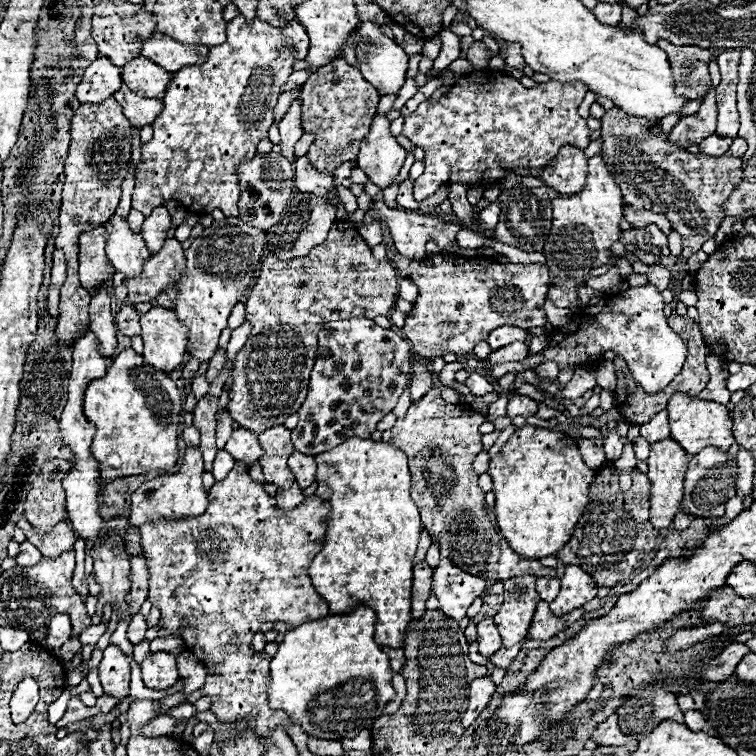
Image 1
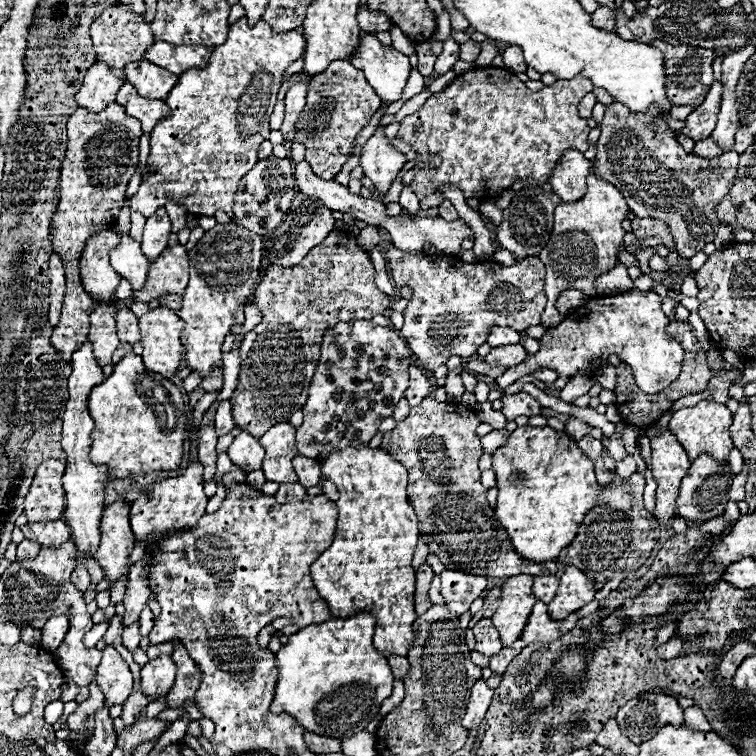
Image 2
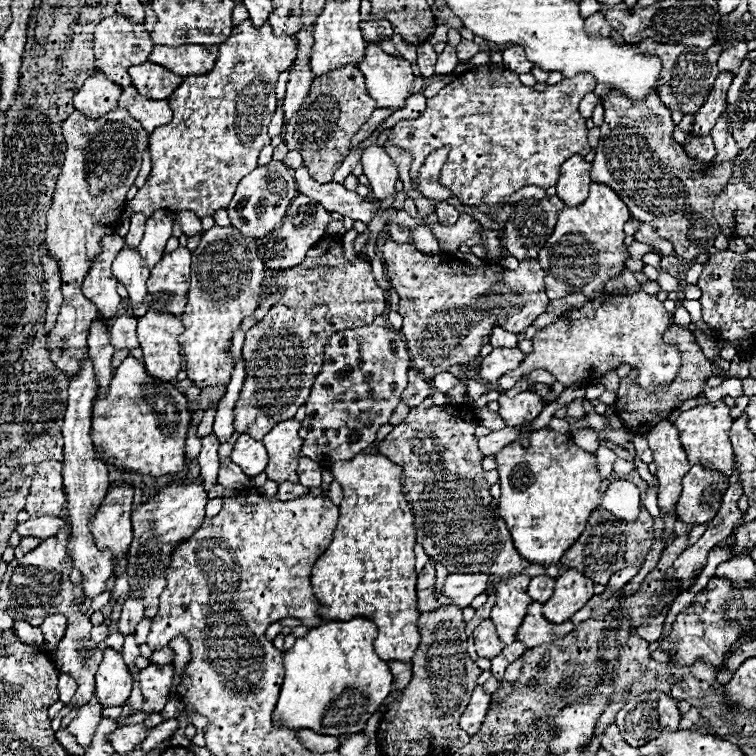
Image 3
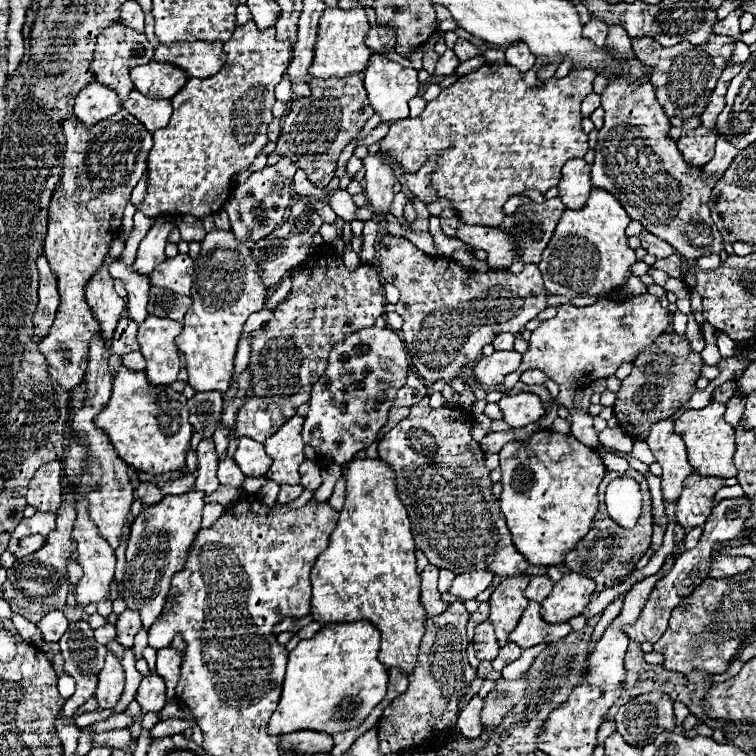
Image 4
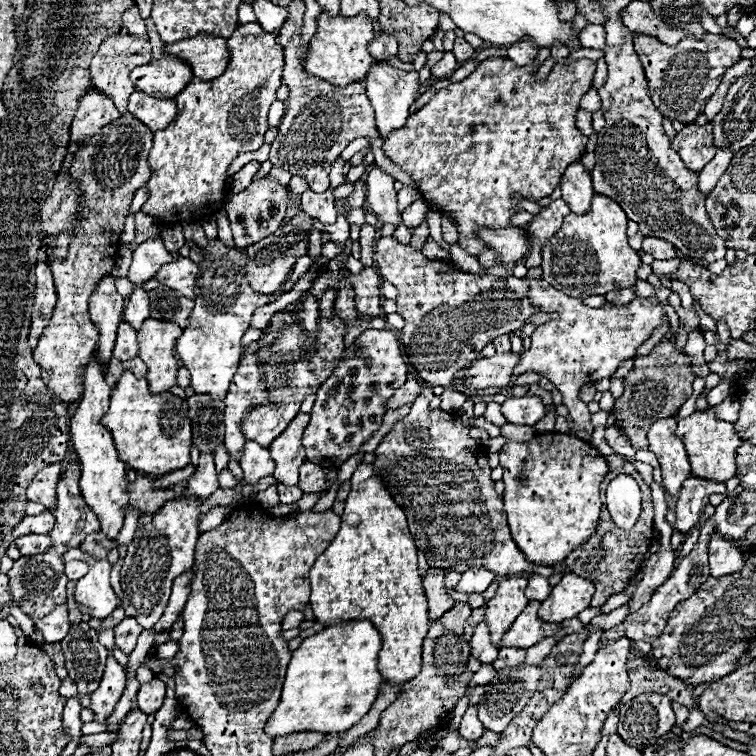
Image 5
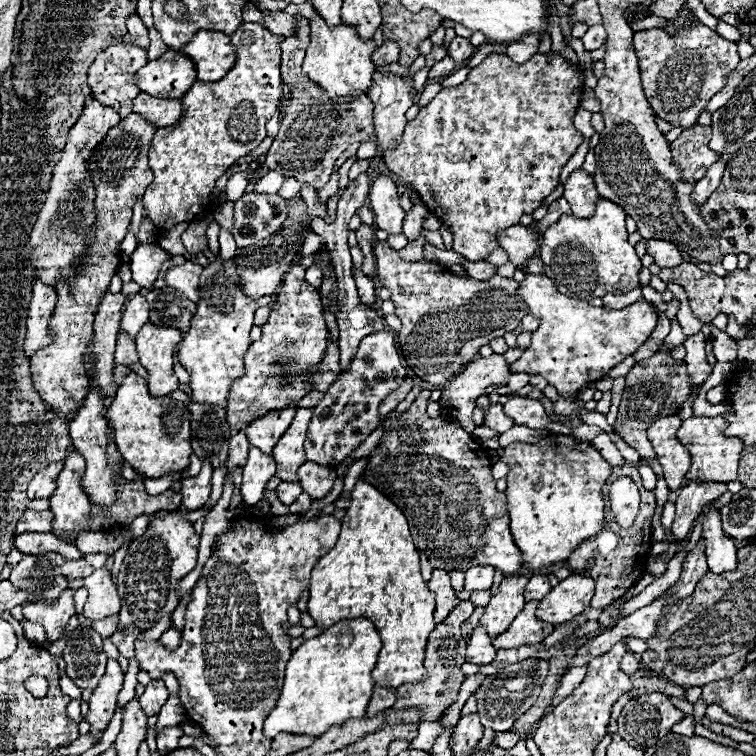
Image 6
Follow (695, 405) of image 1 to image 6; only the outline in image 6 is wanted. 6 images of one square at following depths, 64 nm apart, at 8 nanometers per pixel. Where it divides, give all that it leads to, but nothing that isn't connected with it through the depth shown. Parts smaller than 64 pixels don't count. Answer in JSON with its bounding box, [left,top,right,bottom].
[676,416,744,482]

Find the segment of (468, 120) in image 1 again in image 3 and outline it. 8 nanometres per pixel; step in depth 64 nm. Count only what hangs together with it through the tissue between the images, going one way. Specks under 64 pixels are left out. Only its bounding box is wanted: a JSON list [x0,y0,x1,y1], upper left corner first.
[390,66,596,218]

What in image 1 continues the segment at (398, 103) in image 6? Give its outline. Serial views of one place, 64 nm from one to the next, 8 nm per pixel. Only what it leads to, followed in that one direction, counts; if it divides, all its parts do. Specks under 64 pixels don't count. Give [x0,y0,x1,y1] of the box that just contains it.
[340,20,408,96]

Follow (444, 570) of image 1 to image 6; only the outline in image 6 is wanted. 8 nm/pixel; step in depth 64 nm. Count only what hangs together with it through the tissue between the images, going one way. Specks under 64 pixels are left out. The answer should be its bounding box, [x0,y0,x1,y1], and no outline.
[464,566,494,590]

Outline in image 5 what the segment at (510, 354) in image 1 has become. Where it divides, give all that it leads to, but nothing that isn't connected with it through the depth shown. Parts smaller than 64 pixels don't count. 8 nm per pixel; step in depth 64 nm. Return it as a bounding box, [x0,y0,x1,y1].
[464,354,518,390]

